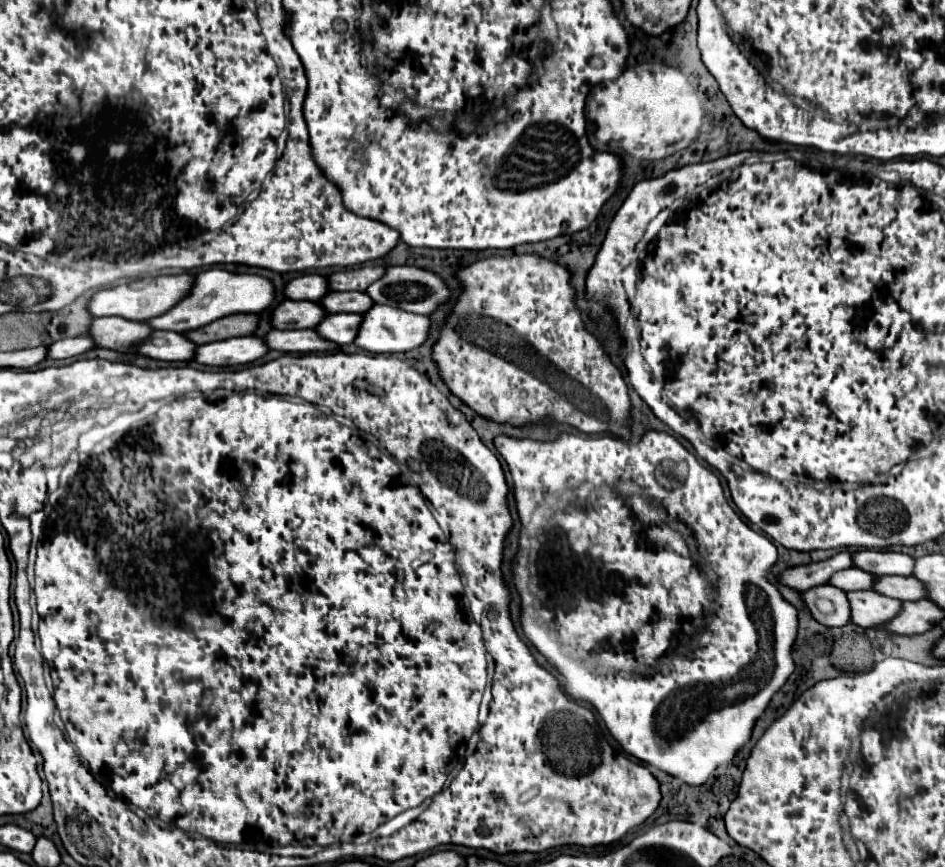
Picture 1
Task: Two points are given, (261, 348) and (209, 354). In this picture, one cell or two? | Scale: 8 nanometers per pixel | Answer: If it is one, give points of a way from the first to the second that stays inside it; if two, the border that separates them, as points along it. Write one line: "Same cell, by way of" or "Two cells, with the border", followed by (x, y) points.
Same cell, by way of (235, 352)

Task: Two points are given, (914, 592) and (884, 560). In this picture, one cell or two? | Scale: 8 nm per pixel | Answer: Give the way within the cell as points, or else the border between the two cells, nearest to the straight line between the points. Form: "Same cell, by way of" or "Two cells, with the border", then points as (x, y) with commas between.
Two cells, with the border (876, 576), (909, 576), (913, 574)

